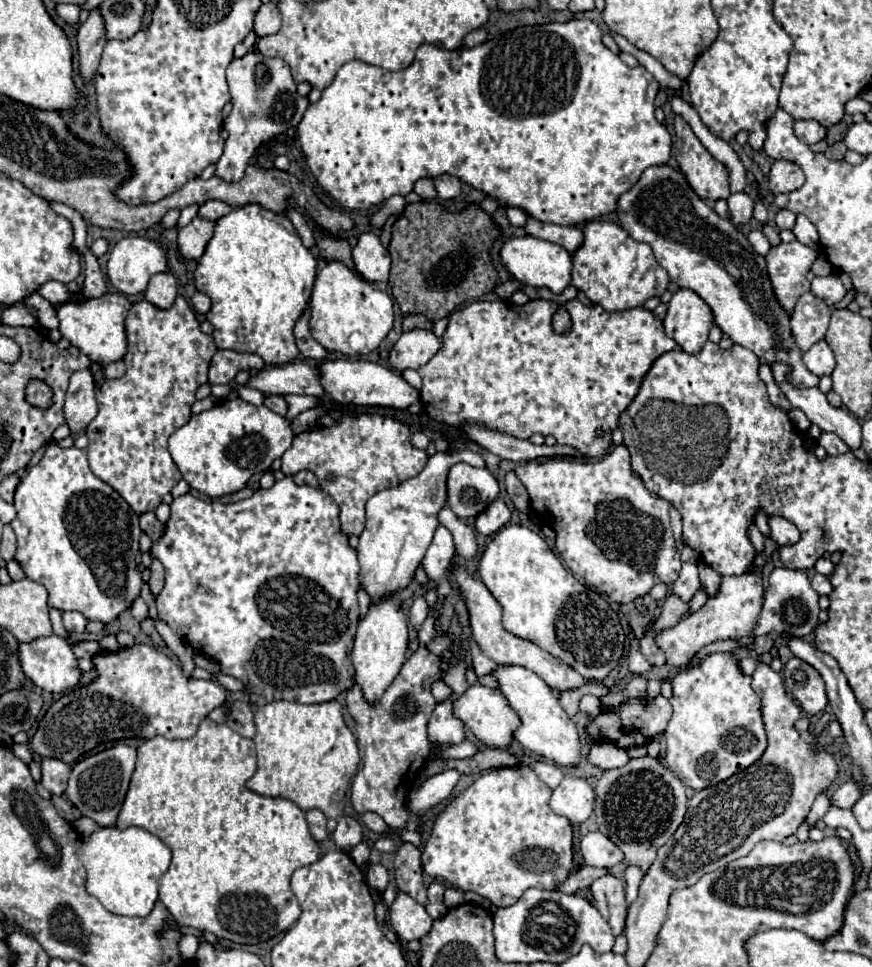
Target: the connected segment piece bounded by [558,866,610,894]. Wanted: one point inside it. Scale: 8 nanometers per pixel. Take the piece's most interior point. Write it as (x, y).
(586, 875)

